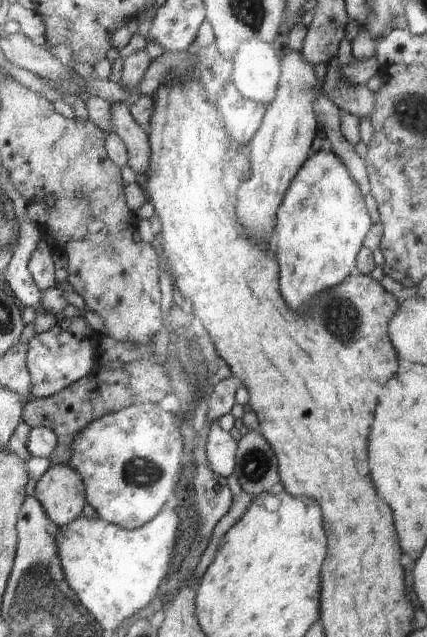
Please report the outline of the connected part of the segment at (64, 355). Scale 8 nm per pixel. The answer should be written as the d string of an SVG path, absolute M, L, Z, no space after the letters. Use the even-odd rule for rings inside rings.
M54 325L50 330L36 333L27 344L26 364L31 376L32 398L49 397L82 377L88 376L97 364L97 347L90 338L76 338L72 332Z

